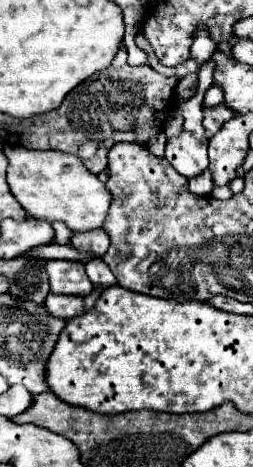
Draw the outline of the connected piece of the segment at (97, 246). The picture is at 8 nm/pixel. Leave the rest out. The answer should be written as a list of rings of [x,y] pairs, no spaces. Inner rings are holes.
[[[91,229],[87,233],[73,233],[71,245],[81,251],[93,251],[95,255],[105,255],[109,249],[109,237],[103,229]]]

